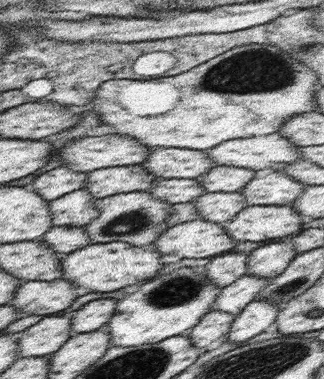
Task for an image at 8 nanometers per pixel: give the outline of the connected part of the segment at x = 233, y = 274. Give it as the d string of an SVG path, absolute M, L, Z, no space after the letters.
M229 251L212 257L212 261L204 266L209 278L221 288L235 282L248 272L250 256L237 251Z

